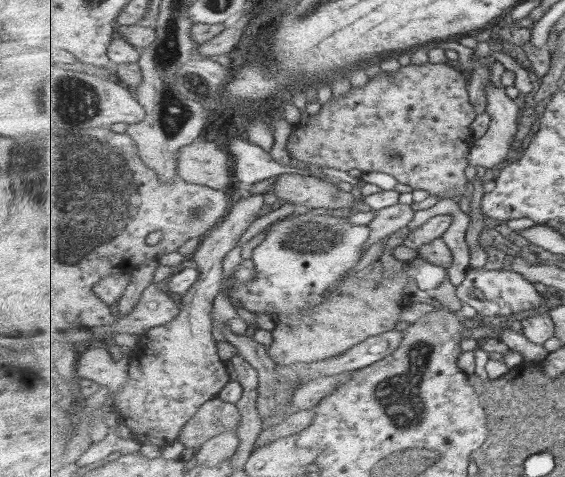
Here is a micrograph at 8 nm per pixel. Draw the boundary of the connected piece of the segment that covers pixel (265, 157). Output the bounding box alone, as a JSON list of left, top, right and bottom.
[225,137,312,187]

